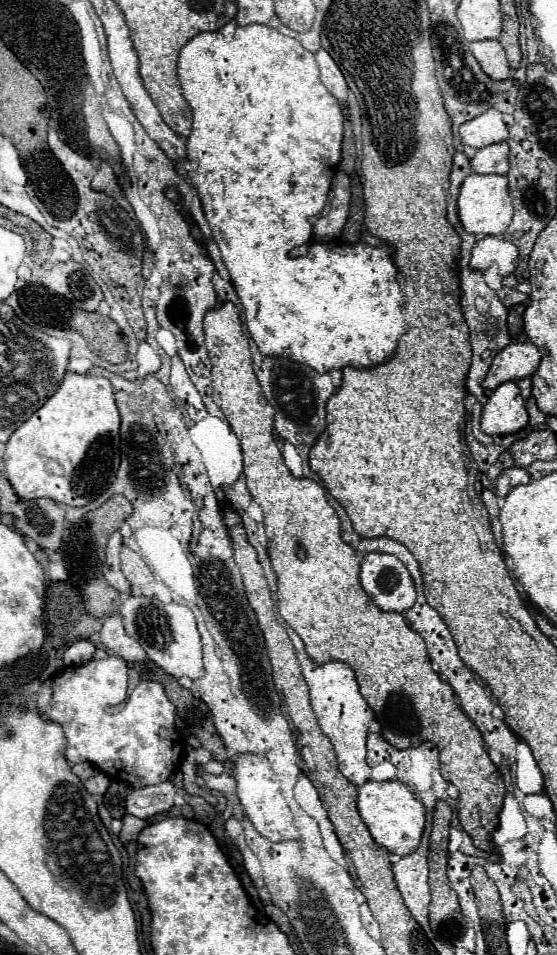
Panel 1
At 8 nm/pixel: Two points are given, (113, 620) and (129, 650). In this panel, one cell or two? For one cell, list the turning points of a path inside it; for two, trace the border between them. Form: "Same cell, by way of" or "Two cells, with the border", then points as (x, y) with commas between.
Same cell, by way of (128, 650)

